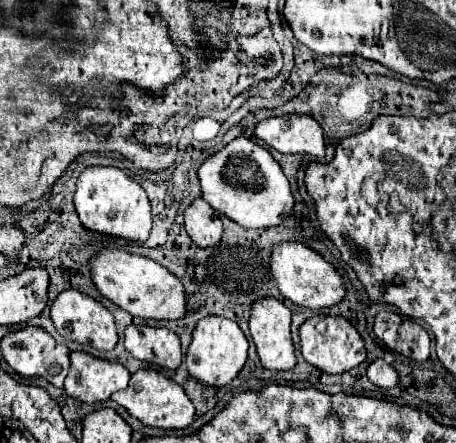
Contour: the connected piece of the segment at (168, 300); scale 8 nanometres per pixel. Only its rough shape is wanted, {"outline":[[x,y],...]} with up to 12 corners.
{"outline":[[125,250],[91,260],[99,292],[137,318],[179,320],[183,284]]}

